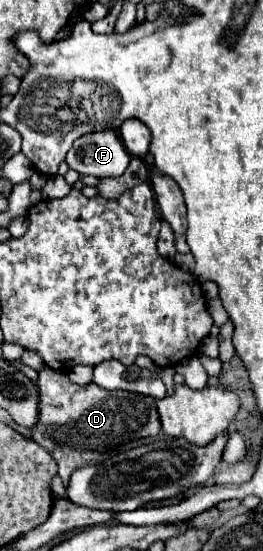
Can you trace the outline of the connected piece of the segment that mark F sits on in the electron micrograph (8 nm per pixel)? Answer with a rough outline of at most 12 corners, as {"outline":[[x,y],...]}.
{"outline":[[114,130],[78,138],[66,162],[80,176],[122,176],[130,158]]}

